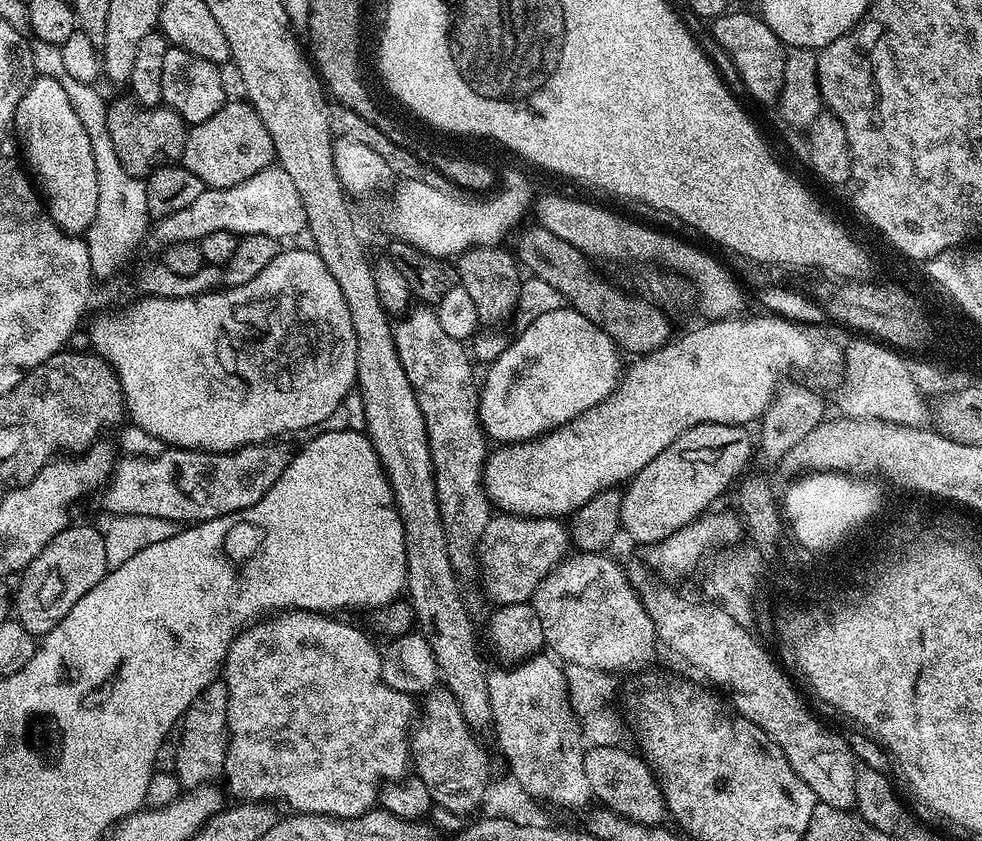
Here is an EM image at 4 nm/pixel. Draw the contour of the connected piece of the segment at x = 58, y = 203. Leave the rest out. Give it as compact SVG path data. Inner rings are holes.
M37 75L32 85L22 94L16 107L15 138L23 163L42 197L46 214L62 231L71 234L87 233L94 222L98 209L97 177L94 168L94 153L91 149L90 138L79 122L70 99L59 82L52 77Z

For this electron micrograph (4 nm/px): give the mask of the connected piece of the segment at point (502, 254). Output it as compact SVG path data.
M495 244L482 246L481 248L470 248L461 252L454 260L459 287L464 288L466 294L470 294L470 298L474 301L474 307L478 310L481 325L484 326L500 326L503 320L508 320L511 316L514 316L522 300L522 288L520 292L520 272L522 273L522 268L515 255L509 249L507 252L506 249L507 247Z

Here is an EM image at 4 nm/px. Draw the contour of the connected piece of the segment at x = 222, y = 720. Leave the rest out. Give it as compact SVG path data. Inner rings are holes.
M217 678L202 690L202 694L198 694L198 698L194 698L194 702L190 702L178 725L179 732L180 738L175 741L177 762L174 771L180 779L181 789L211 785L223 773L228 749L228 688L223 679Z

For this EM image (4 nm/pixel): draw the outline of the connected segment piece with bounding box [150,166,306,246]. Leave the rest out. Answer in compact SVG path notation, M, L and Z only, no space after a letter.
M269 166L246 178L246 182L238 182L238 186L205 188L202 194L198 194L195 202L190 202L190 206L155 221L150 236L153 236L160 246L181 244L187 240L199 242L214 230L234 232L239 237L266 234L275 240L283 241L284 236L296 236L299 232L303 233L305 228L306 214L302 198L298 198L298 190L294 190L290 174L286 174L286 170L278 166Z

